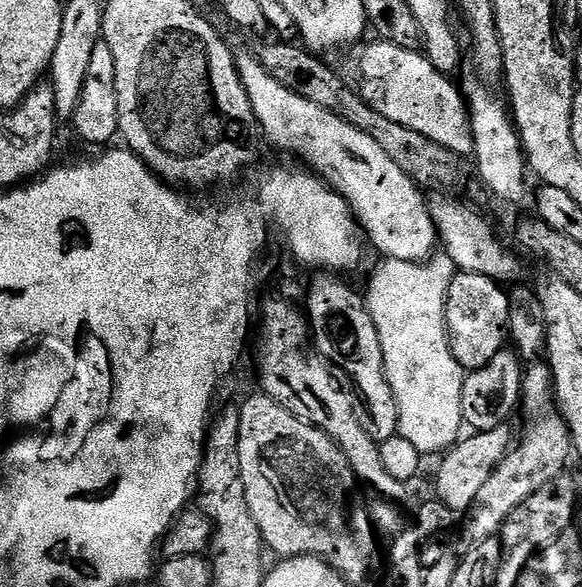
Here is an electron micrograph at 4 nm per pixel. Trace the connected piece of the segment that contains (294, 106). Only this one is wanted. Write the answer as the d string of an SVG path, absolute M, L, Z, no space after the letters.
M239 52L236 60L263 134L282 148L299 153L313 172L350 202L365 236L369 240L371 237L379 251L386 253L382 255L397 261L423 263L435 256L440 230L431 202L426 202L425 195L418 190L419 182L394 162L383 145L332 110L301 97L284 82L277 81L253 52Z

